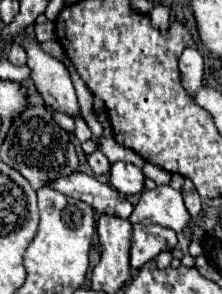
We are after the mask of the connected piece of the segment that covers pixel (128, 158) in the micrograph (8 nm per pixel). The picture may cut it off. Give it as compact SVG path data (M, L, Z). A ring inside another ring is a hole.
M97 138L95 144L101 148L101 152L103 152L111 162L123 160L123 162L131 162L131 164L135 164L135 166L139 166L139 168L141 168L141 164L143 164L143 158L141 158L137 152L119 146L119 144L115 142L115 138Z

